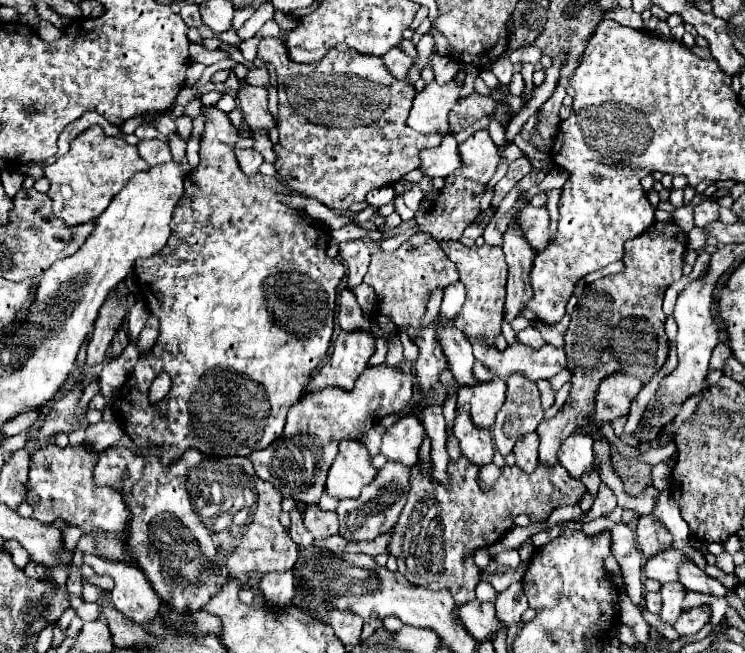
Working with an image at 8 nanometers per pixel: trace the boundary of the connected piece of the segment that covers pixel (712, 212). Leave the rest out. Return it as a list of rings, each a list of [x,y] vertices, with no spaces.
[[[703,200],[695,208],[695,226],[707,226],[719,220],[719,204],[715,200]]]

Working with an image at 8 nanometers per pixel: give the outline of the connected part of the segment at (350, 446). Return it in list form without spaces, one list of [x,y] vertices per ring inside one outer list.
[[[343,440],[329,470],[325,492],[337,500],[357,498],[361,488],[375,480],[377,472],[379,470],[371,464],[371,454],[365,444],[357,440]]]

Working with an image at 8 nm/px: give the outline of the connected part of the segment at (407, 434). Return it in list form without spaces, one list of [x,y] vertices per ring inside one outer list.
[[[405,416],[397,424],[393,424],[381,442],[381,454],[389,460],[399,460],[407,466],[417,464],[419,448],[425,440],[425,428],[415,416]]]

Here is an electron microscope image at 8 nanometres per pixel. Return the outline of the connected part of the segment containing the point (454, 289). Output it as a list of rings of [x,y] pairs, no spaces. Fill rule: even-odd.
[[[455,282],[453,286],[449,286],[445,290],[445,296],[443,296],[443,304],[441,304],[441,312],[437,316],[437,322],[441,322],[441,324],[453,324],[457,312],[463,306],[463,298],[465,298],[465,288],[463,288],[461,282]]]

